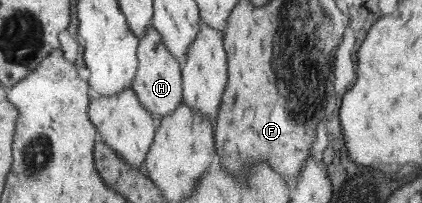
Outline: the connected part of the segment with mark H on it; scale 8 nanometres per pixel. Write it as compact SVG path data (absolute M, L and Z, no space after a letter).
M152 24L148 26L148 35L140 39L138 56L140 68L137 69L132 88L144 103L144 107L148 108L159 122L163 117L174 113L174 110L184 101L183 66L165 44L163 35Z

